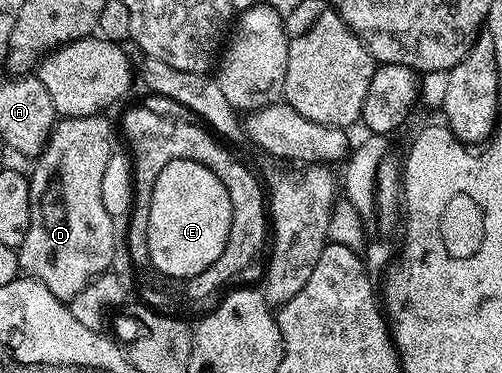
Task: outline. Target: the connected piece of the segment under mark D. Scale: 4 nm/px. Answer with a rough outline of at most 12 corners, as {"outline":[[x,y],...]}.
{"outline":[[60,120],[29,175],[17,266],[68,301],[106,274],[113,131]]}

